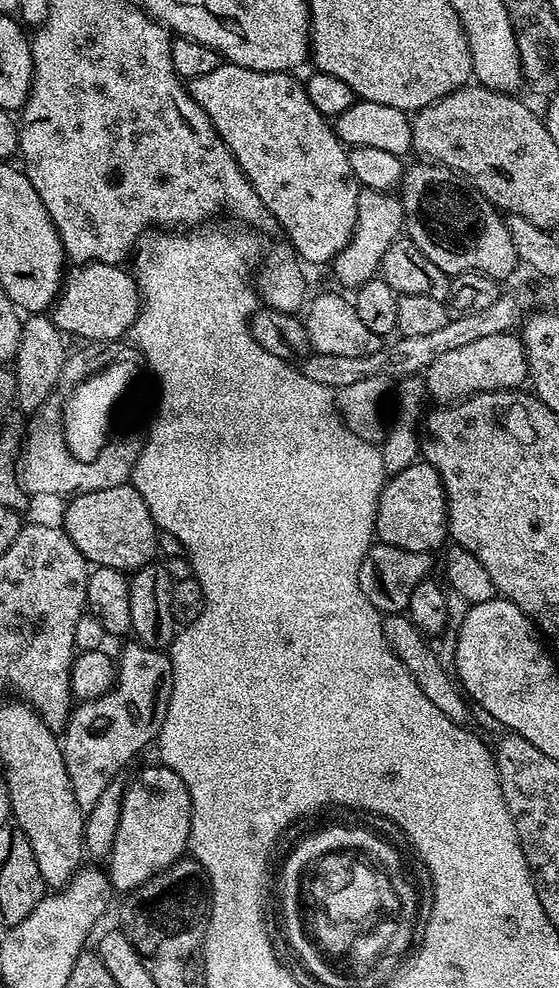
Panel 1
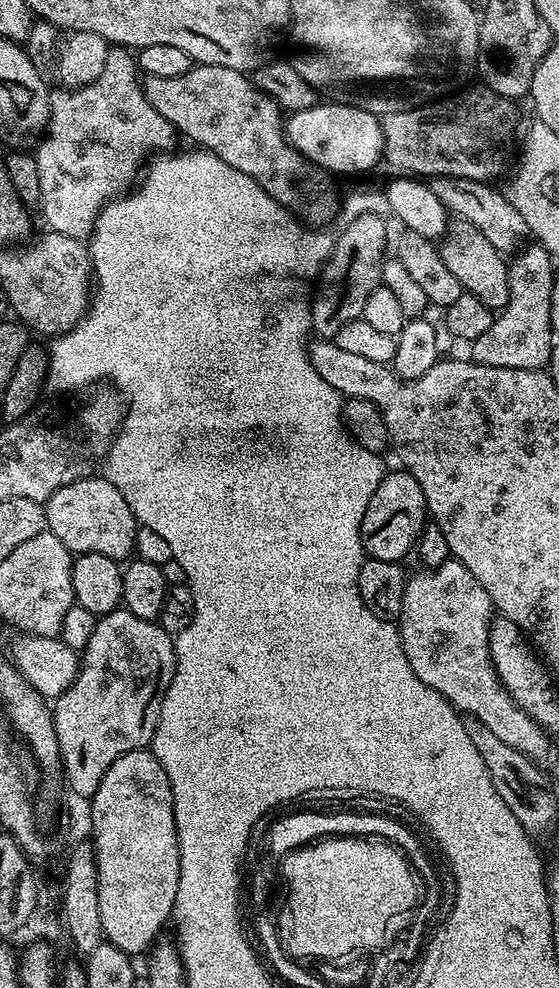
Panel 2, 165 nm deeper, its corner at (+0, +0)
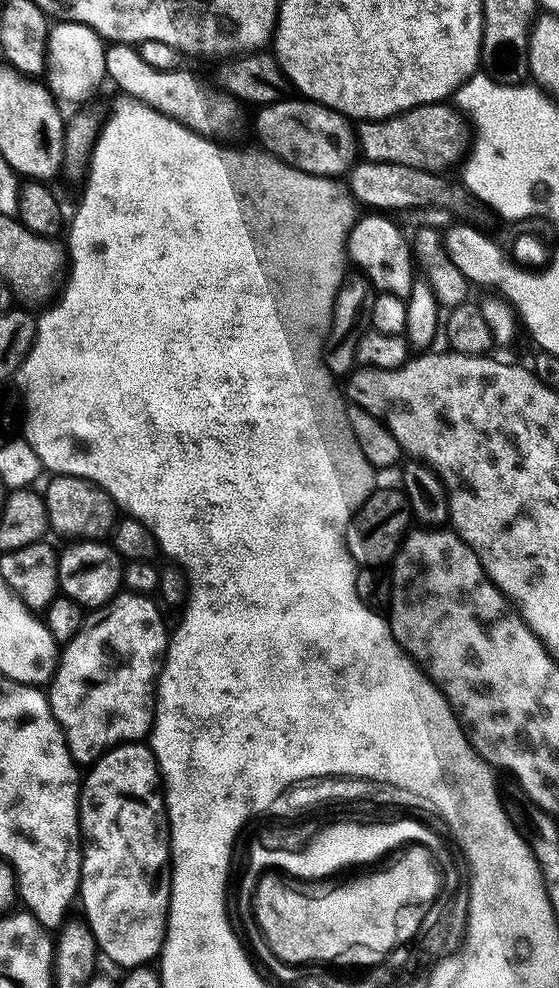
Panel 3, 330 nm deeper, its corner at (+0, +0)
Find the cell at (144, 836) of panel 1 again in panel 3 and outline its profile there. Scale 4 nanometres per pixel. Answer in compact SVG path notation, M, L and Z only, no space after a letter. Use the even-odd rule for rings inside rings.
M144 742L117 744L109 748L99 760L95 761L83 773L80 786L80 831L82 833L82 855L80 858L80 890L78 893L79 907L84 907L83 919L88 929L94 934L97 949L108 960L121 964L121 969L139 968L155 961L164 947L164 936L168 932L168 903L172 893L170 883L170 841L168 839L168 814L164 811L164 790L160 778L160 768L156 765L156 755L151 747Z

